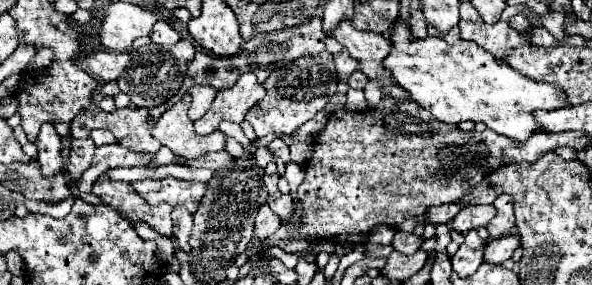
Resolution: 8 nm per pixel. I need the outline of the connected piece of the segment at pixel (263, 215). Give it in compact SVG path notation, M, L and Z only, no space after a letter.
M263 203L259 207L257 217L255 217L255 235L253 235L253 241L267 239L273 231L277 231L279 225L281 225L281 219L271 211L271 207L267 203Z

